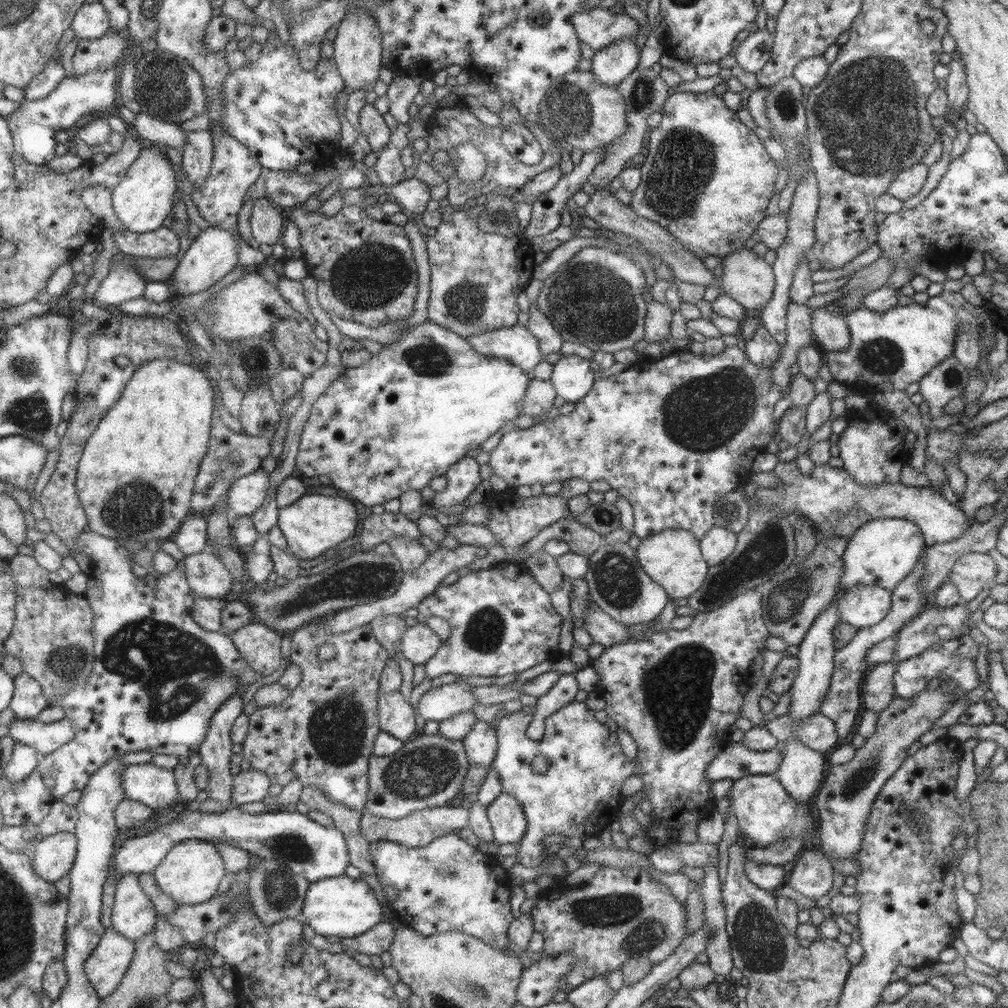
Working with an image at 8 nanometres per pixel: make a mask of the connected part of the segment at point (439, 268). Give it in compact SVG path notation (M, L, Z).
M469 198L459 211L453 211L435 228L432 236L426 236L426 252L430 268L429 295L427 298L427 321L442 326L459 337L480 336L485 332L517 324L517 294L523 292L529 283L534 267L535 249L529 239L519 234L503 237L499 234L481 232L475 218L468 216L468 210L475 206L475 198Z

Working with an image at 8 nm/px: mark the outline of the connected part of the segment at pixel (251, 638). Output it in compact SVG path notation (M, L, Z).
M249 623L229 635L241 657L253 671L259 671L264 676L280 667L279 641L282 636L275 630L269 630L262 624Z

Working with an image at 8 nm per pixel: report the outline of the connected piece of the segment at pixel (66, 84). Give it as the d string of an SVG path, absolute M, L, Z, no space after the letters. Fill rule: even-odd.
M115 62L105 72L85 72L81 76L63 77L63 80L43 99L23 101L19 107L6 116L7 126L12 137L15 153L21 154L23 160L34 165L45 165L54 157L57 142L55 134L64 131L79 116L89 112L112 113L115 110L115 92L118 89L118 77L121 74L121 62Z

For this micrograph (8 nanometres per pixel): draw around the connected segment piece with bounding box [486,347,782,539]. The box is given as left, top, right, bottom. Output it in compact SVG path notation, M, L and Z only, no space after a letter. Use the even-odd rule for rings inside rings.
M725 347L721 353L715 355L692 354L679 352L679 354L664 355L655 362L640 362L637 360L628 369L618 374L600 378L596 376L592 388L575 403L575 408L567 416L559 415L557 418L547 419L546 422L535 423L527 429L505 429L497 445L489 452L489 461L486 462L495 476L498 476L508 485L509 489L523 485L549 483L563 483L572 478L582 479L587 483L604 480L617 493L623 496L631 505L633 517L632 532L640 539L647 538L667 528L688 530L695 538L700 539L713 526L713 503L717 498L732 492L737 486L744 483L751 474L753 459L759 453L766 452L767 443L774 439L771 413L775 403L782 398L781 394L770 384L770 368L763 369L750 364L744 353L738 353L736 348Z

